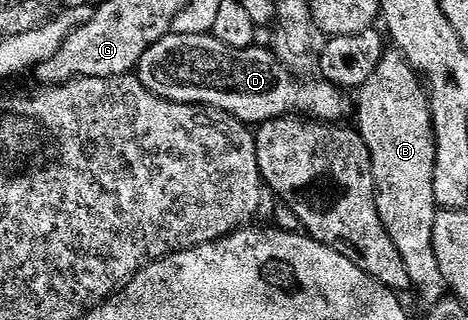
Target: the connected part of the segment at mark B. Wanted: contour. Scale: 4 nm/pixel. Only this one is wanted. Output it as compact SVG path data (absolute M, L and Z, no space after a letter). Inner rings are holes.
M391 49L384 54L373 77L358 88L357 95L357 130L369 149L381 225L385 225L385 233L389 233L393 245L397 245L397 253L401 253L401 261L405 261L413 291L424 299L424 304L437 303L448 294L449 288L433 249L437 210L433 197L435 134L426 86L407 64L403 53Z

